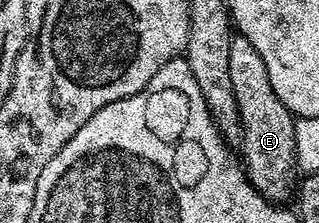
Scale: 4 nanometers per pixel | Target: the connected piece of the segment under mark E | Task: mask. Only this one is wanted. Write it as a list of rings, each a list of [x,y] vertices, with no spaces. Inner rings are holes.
[[[239,33],[233,34],[230,43],[229,54],[230,81],[234,86],[234,97],[238,102],[240,119],[241,140],[240,155],[242,165],[248,177],[248,181],[268,201],[273,203],[287,202],[287,198],[293,196],[298,176],[296,164],[296,125],[295,118],[285,104],[274,94],[270,84],[270,75],[267,74],[266,63],[262,55],[254,50],[254,45],[245,36]]]

